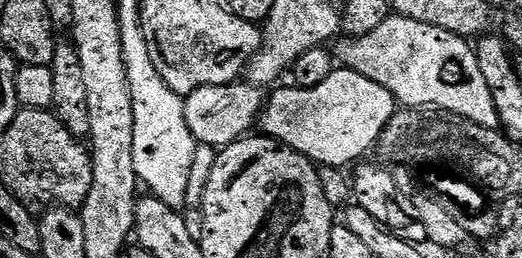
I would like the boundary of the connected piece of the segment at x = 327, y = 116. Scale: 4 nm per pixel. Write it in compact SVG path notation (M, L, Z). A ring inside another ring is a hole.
M343 66L333 70L326 82L318 82L313 88L287 87L277 87L277 92L267 97L259 127L263 135L290 146L317 166L344 170L347 164L355 165L364 158L359 156L377 147L382 130L398 110L390 90Z

